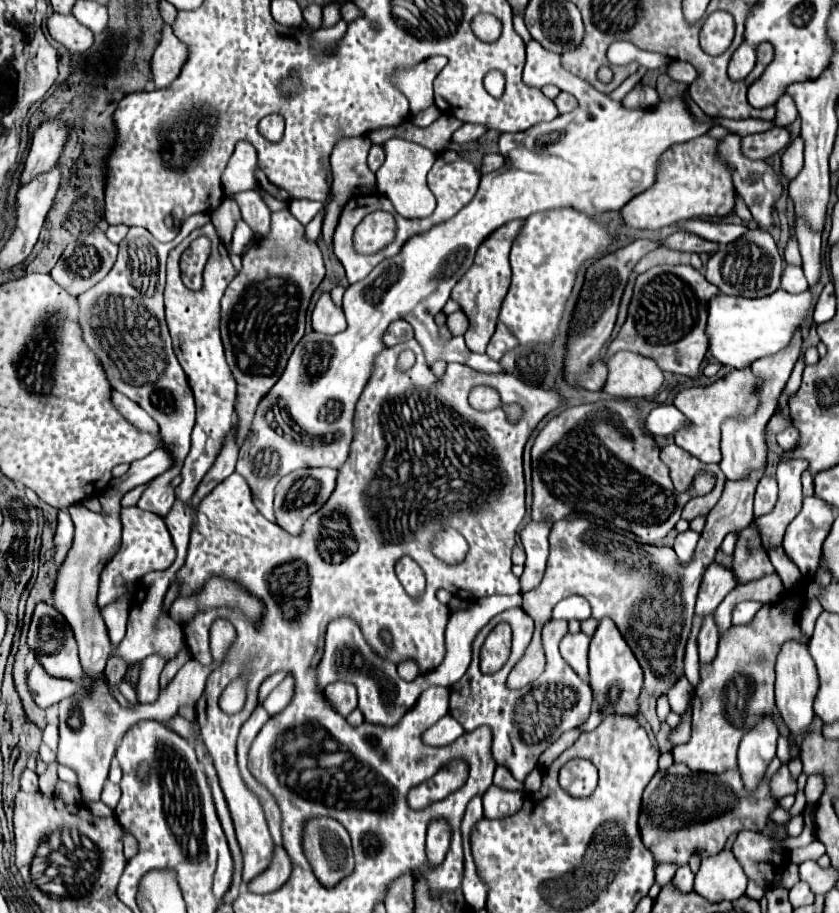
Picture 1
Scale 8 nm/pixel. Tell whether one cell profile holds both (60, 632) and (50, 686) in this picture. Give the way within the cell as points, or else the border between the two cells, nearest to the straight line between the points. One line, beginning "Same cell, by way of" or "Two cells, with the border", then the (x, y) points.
Two cells, with the border (38, 662), (43, 666), (43, 669), (45, 669), (45, 671), (49, 675), (52, 675), (53, 677), (73, 680), (91, 689)

